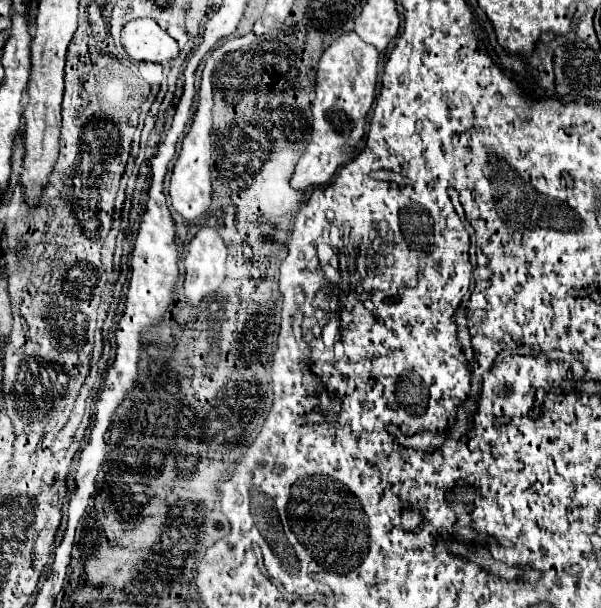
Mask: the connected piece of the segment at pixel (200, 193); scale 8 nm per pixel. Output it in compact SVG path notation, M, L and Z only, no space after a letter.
M199 102L197 112L193 116L191 130L183 138L181 154L173 166L173 174L169 180L169 196L171 206L185 218L195 220L203 216L213 202L211 188L211 128L213 128L213 112L209 110L209 102Z

